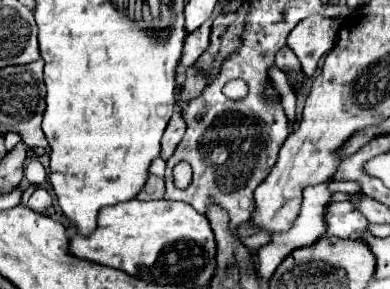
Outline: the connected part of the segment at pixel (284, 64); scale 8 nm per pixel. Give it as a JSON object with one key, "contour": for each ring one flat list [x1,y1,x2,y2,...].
{"contour":[[289,47,279,49,279,53,277,53,277,57,275,57,275,65,277,65,281,71,285,71,285,75,287,75,287,79,289,79,293,91,299,91,299,89,303,87,305,75,301,73,301,65,299,65,299,61,297,61,297,55,295,55]]}

